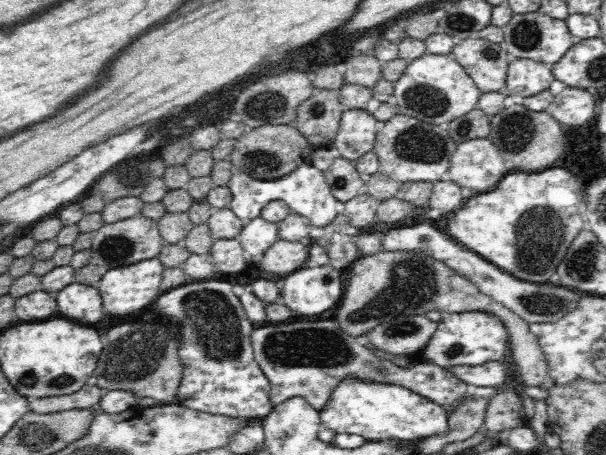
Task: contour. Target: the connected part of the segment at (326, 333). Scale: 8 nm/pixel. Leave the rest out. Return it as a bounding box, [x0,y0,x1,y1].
[250,320,469,412]

